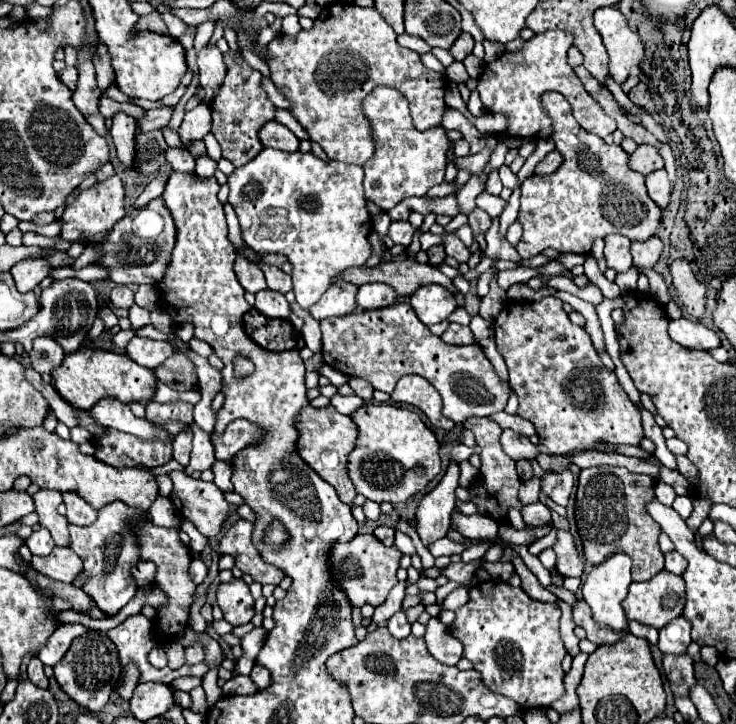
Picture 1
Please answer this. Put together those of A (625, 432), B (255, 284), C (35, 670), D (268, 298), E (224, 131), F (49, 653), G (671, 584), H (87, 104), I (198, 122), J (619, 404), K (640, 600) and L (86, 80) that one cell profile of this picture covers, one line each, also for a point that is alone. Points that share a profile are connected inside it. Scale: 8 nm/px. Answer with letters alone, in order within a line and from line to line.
A J
B
C
D
E
F
G K
H L
I

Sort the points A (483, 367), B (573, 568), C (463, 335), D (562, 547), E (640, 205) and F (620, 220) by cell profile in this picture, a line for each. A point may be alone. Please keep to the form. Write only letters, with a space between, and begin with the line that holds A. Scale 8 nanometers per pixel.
A
B D
C
E F

